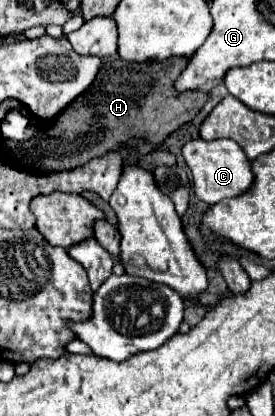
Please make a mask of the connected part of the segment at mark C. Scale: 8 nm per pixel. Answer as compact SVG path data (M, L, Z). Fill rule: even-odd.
M196 138L196 140L190 140L182 146L182 156L192 172L196 196L210 206L248 192L252 182L254 182L252 164L244 156L244 150L234 140L204 142L202 138Z

